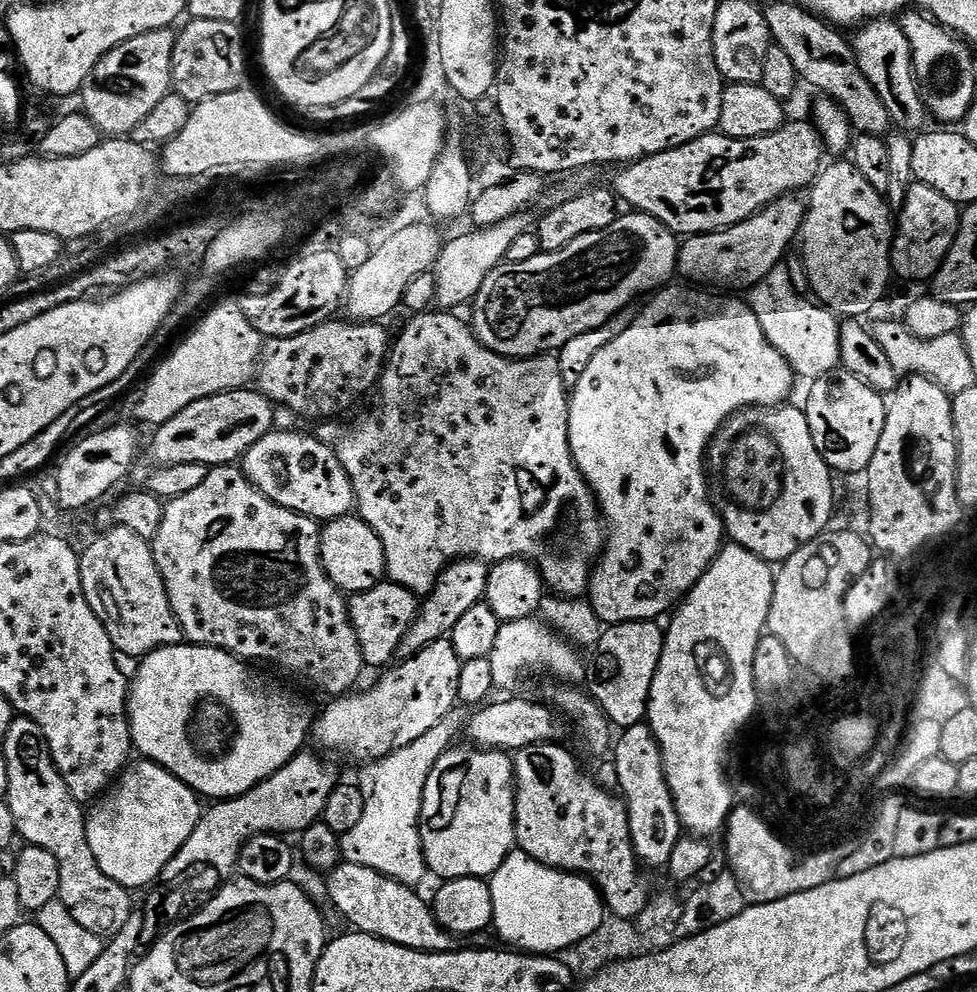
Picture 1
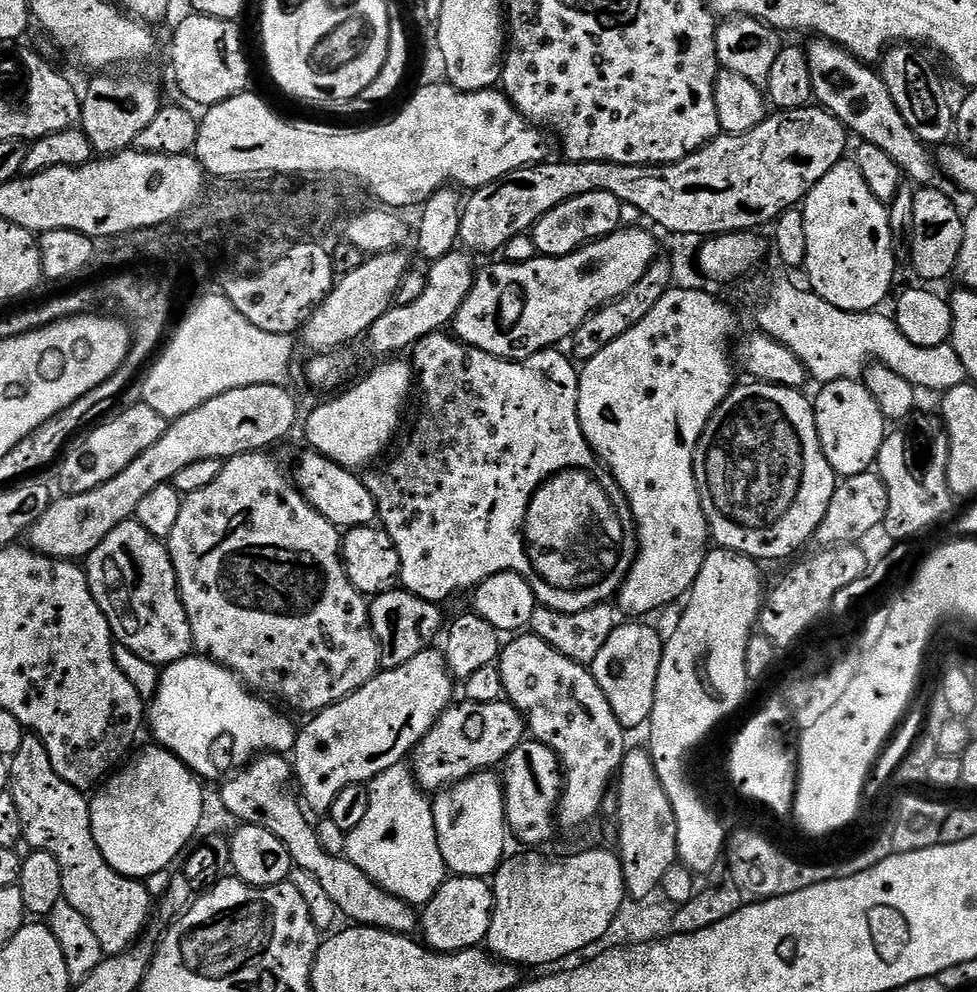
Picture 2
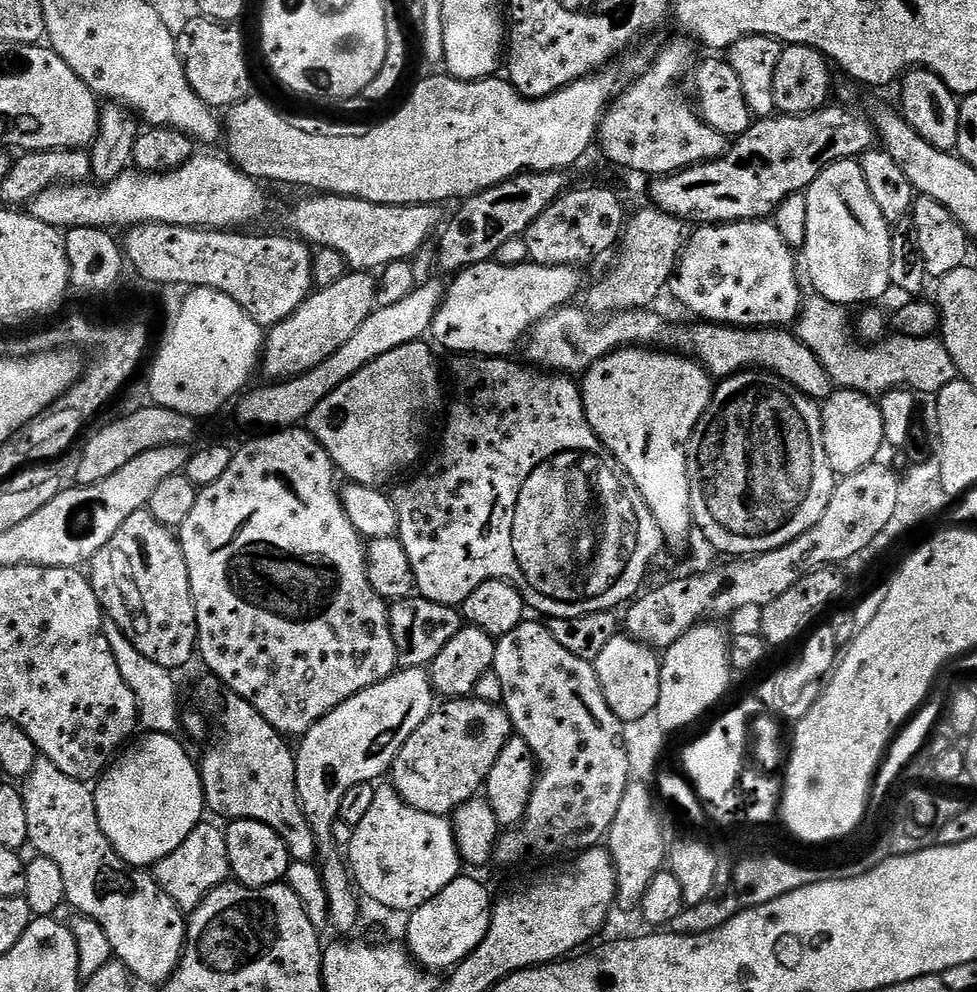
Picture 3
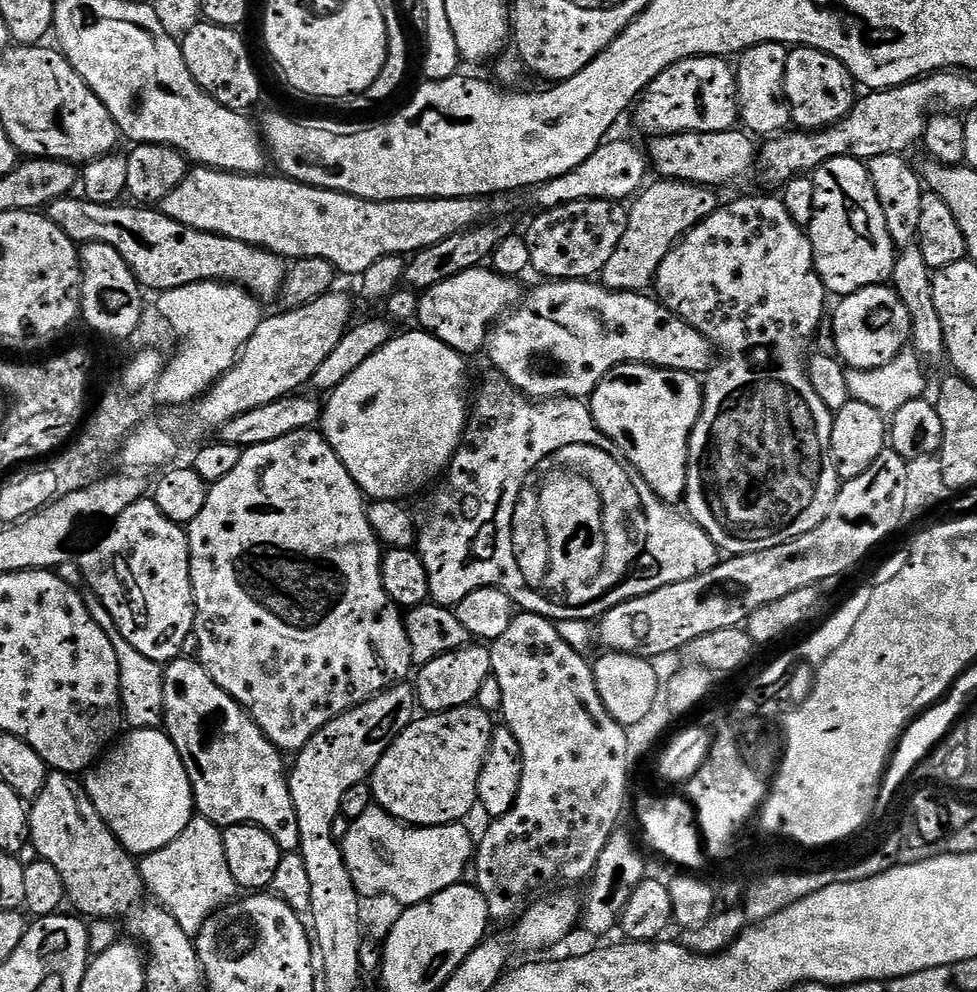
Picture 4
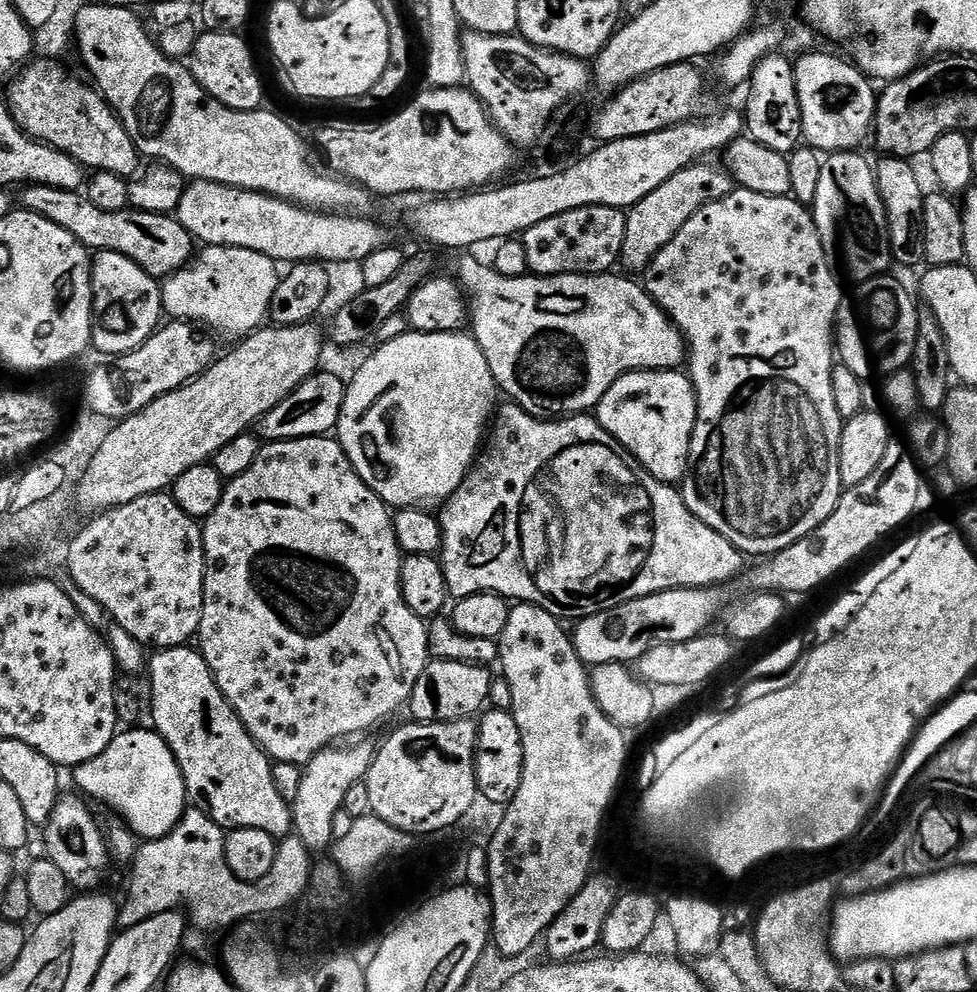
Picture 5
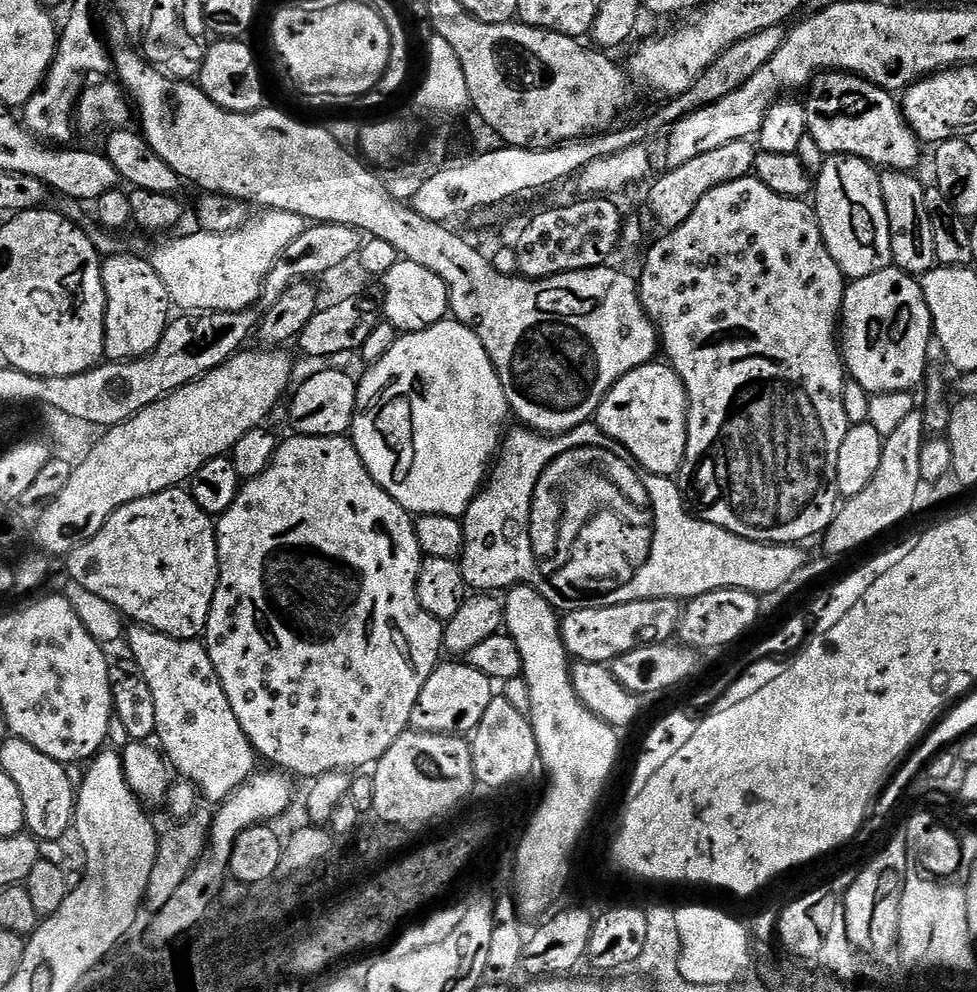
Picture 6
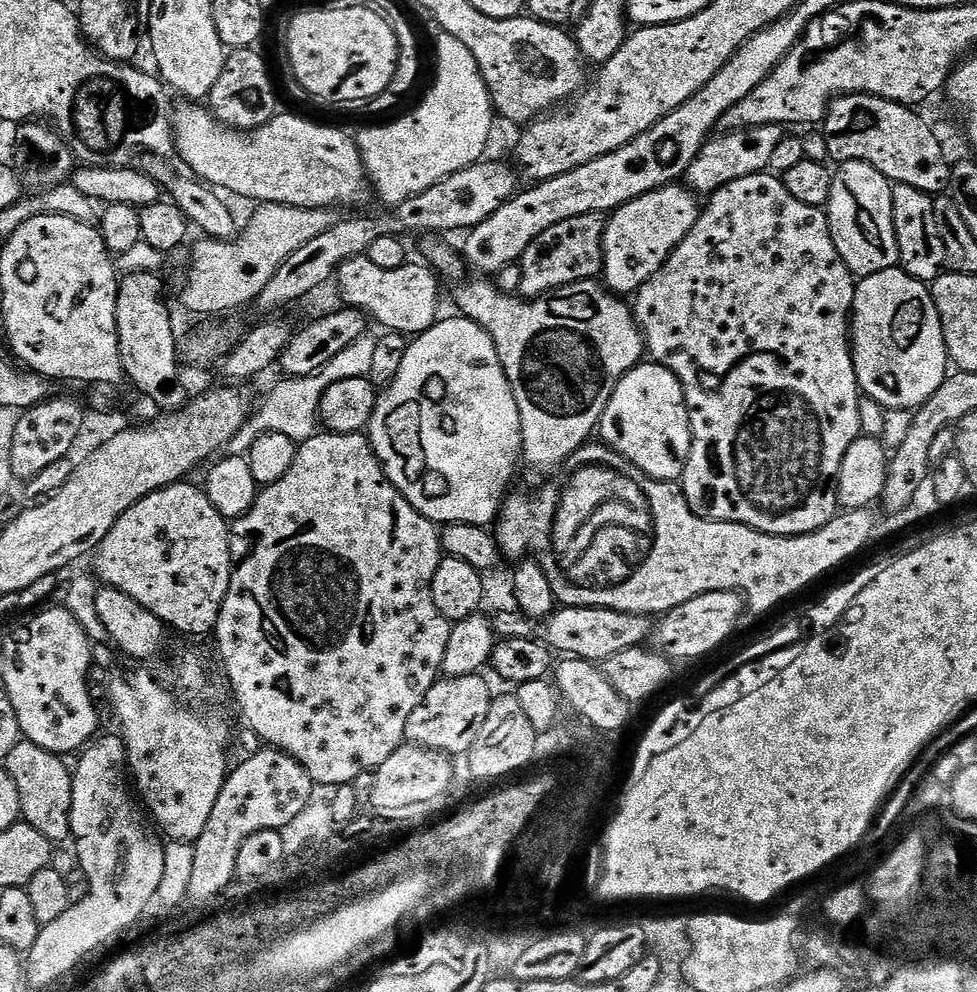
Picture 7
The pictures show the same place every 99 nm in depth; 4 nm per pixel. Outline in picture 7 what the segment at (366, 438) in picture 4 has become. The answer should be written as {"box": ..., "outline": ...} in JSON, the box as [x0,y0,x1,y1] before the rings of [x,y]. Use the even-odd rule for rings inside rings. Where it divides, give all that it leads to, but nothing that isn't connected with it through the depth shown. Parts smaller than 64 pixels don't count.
{"box":[366,318,524,528],"outline":[[[463,318],[444,319],[437,319],[432,327],[419,333],[407,345],[405,357],[402,358],[402,364],[398,367],[396,377],[377,395],[374,414],[368,423],[366,435],[368,441],[372,443],[372,449],[378,458],[378,462],[384,467],[386,478],[402,493],[406,502],[410,502],[410,506],[414,506],[414,510],[418,510],[427,520],[432,521],[437,526],[473,524],[483,528],[491,525],[499,517],[500,507],[503,506],[510,492],[508,487],[512,484],[512,475],[516,472],[516,463],[519,465],[522,460],[524,439],[522,438],[522,426],[518,414],[518,402],[514,402],[514,390],[502,370],[498,350],[494,346],[490,334],[486,334],[486,330],[482,330],[482,326],[478,326],[472,320]]]}

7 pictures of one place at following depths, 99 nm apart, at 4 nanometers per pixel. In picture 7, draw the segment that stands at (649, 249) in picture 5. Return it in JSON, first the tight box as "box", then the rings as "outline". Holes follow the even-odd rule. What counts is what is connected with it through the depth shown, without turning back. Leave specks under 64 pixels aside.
{"box":[687,124,786,194],"outline":[[[762,124],[743,130],[728,130],[720,135],[724,136],[713,135],[705,143],[698,158],[694,158],[694,162],[690,162],[688,167],[687,187],[697,194],[711,194],[738,178],[746,178],[755,172],[768,172],[774,158],[774,150],[778,150],[786,132],[781,125]]]}

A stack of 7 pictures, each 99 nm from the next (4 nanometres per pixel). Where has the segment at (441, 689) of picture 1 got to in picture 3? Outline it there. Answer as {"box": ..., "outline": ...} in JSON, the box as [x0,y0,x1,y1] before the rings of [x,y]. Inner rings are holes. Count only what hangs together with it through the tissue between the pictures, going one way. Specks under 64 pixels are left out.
{"box":[295,666,438,932],"outline":[[[411,666],[401,667],[392,673],[385,680],[379,680],[374,686],[370,686],[366,690],[362,690],[358,694],[354,694],[354,698],[350,698],[346,702],[342,702],[342,706],[335,708],[330,714],[322,717],[310,731],[305,732],[299,741],[300,749],[295,749],[296,758],[296,799],[300,802],[300,809],[304,811],[304,816],[308,820],[308,825],[312,827],[312,838],[314,841],[315,851],[321,860],[318,860],[318,875],[324,894],[328,899],[328,928],[336,932],[352,932],[356,928],[356,923],[361,923],[361,897],[358,895],[357,889],[353,883],[353,873],[349,871],[345,857],[342,855],[341,849],[337,847],[334,838],[331,837],[331,827],[334,826],[339,814],[339,802],[342,800],[344,792],[350,790],[352,786],[358,786],[359,783],[373,783],[378,781],[380,775],[387,773],[392,767],[392,763],[396,760],[396,755],[402,750],[402,746],[410,738],[410,734],[414,734],[414,730],[418,730],[418,726],[422,726],[422,722],[426,722],[426,718],[434,711],[434,705],[437,703],[438,696],[432,686],[432,678],[428,668],[414,668]]]}

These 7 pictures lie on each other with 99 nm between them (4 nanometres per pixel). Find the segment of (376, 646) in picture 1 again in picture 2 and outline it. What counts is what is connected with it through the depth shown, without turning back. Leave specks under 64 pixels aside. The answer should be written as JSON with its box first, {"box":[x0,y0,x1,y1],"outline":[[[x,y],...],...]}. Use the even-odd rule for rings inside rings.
{"box":[368,586,446,669],"outline":[[[400,586],[375,597],[368,605],[368,621],[371,622],[372,633],[376,635],[376,640],[380,644],[381,669],[402,666],[410,662],[414,654],[429,647],[433,643],[432,639],[436,635],[437,637],[441,635],[446,624],[446,619],[444,620],[440,611],[441,605],[418,598],[413,592],[405,592]]]}

